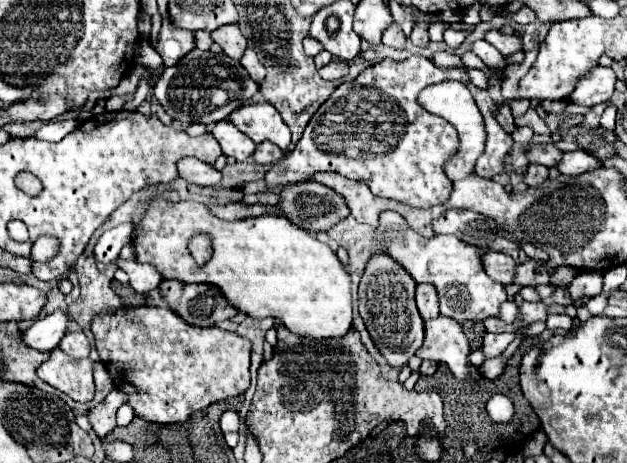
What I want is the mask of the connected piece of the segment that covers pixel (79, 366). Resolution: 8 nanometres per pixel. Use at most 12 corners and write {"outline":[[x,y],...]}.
{"outline":[[56,348],[38,376],[76,402],[94,398],[94,362]]}

